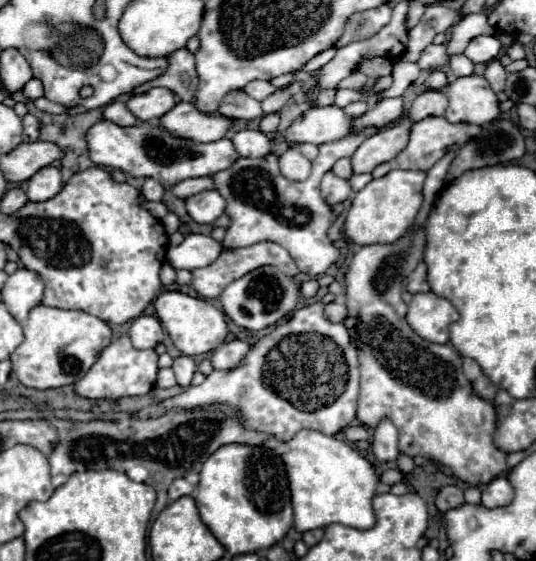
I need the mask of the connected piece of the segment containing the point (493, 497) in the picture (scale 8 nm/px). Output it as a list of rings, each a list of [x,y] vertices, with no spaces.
[[[496,477],[482,489],[482,505],[484,507],[494,509],[494,507],[510,505],[512,499],[514,499],[514,489],[506,477]]]

